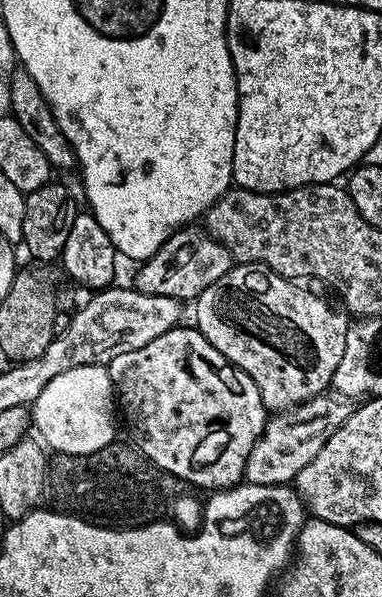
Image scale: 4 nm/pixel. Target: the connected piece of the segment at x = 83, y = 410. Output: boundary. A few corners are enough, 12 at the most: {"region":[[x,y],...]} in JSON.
{"region":[[105,365],[66,370],[31,417],[55,453],[115,443],[116,397]]}

